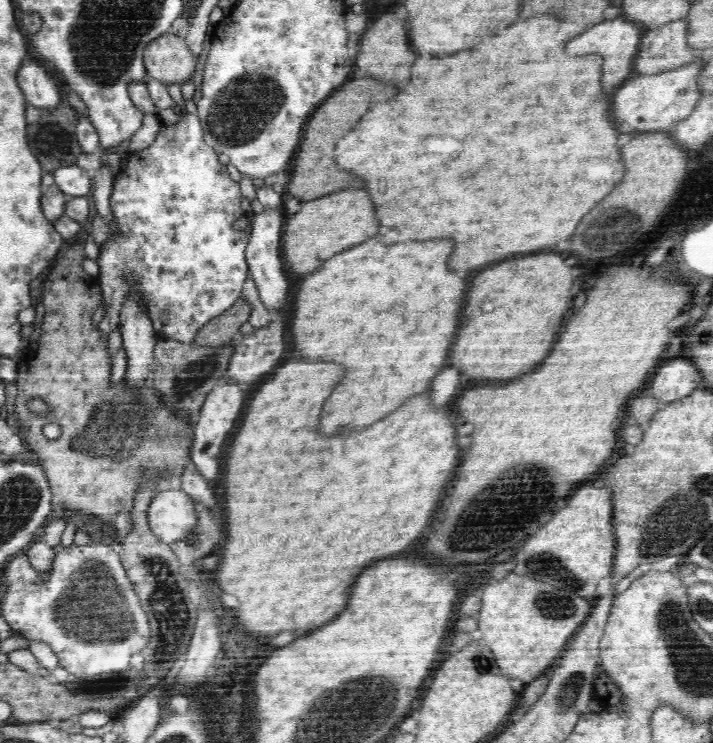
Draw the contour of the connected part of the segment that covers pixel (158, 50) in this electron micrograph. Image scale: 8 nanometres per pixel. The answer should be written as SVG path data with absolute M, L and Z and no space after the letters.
M168 32L159 39L152 40L143 52L144 64L146 65L148 78L154 78L164 84L184 84L192 79L196 70L198 57L189 49L185 39Z

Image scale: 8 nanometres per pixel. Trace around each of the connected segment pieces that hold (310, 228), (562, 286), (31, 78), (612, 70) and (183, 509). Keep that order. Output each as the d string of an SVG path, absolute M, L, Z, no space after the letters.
M366 188L337 189L326 196L305 202L286 222L283 239L284 258L294 274L305 277L308 275L306 272L314 272L316 268L320 268L320 262L340 252L340 248L348 248L348 244L368 240L368 236L378 232L378 226L380 220L376 216L374 202Z
M558 252L506 260L480 272L468 290L468 300L464 306L464 316L460 318L460 332L456 336L450 364L460 366L460 372L470 380L486 382L532 370L548 356L556 336L562 330L564 314L572 304L572 282L574 278L566 266L566 258Z
M24 64L24 68L20 68L20 74L18 74L18 84L20 84L20 88L22 88L22 92L24 92L24 96L26 96L26 100L32 104L32 106L38 106L38 109L45 112L54 112L55 109L61 104L66 102L62 102L62 98L60 98L60 90L58 90L58 84L54 82L54 78L50 77L47 70L44 70L42 66L38 66L38 64Z
M618 16L612 20L605 20L592 26L590 30L586 30L584 34L576 36L576 40L572 40L568 44L568 48L572 48L572 52L600 52L600 56L608 58L604 60L604 88L610 88L610 86L620 86L616 82L620 82L624 76L633 74L632 72L632 60L630 58L636 58L636 54L639 51L638 44L643 38L644 28L640 22L631 21L622 16Z
M167 486L155 494L147 517L154 536L168 544L193 536L199 522L193 498Z

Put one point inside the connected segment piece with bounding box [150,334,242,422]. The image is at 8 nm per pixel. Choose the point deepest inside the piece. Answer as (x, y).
(184, 374)

